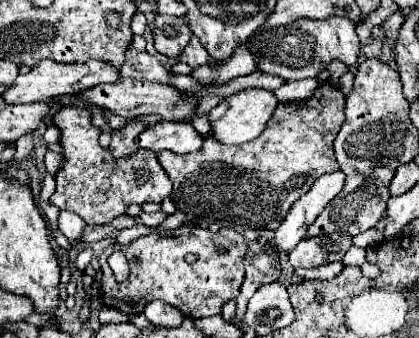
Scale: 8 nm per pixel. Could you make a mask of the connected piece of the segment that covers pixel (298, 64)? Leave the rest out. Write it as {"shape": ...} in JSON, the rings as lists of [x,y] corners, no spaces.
{"shape":[[[328,17],[322,21],[298,19],[286,27],[256,31],[246,39],[246,49],[254,53],[260,73],[278,75],[284,79],[304,79],[316,77],[332,59],[340,59],[346,65],[356,65],[360,39],[356,35],[356,25],[346,17]]]}

